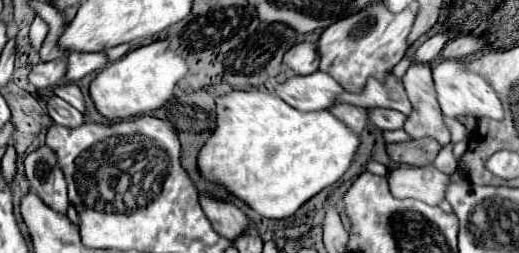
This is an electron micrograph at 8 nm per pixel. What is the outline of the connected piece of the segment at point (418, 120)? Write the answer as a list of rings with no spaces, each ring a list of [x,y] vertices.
[[[411,64],[403,86],[413,104],[413,112],[407,116],[403,130],[409,138],[417,140],[423,136],[435,138],[439,144],[449,144],[449,130],[443,124],[441,108],[435,94],[435,82],[431,78],[429,64]]]

